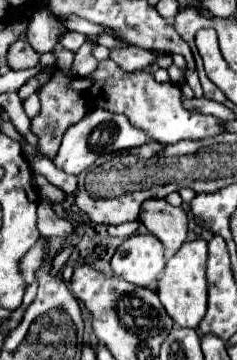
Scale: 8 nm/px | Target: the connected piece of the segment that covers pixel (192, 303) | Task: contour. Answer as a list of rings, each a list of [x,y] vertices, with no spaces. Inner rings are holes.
[[[192,240],[182,244],[182,248],[168,260],[162,278],[158,280],[158,296],[170,318],[182,328],[198,328],[200,320],[206,314],[206,260],[208,260],[208,246],[206,240]]]

